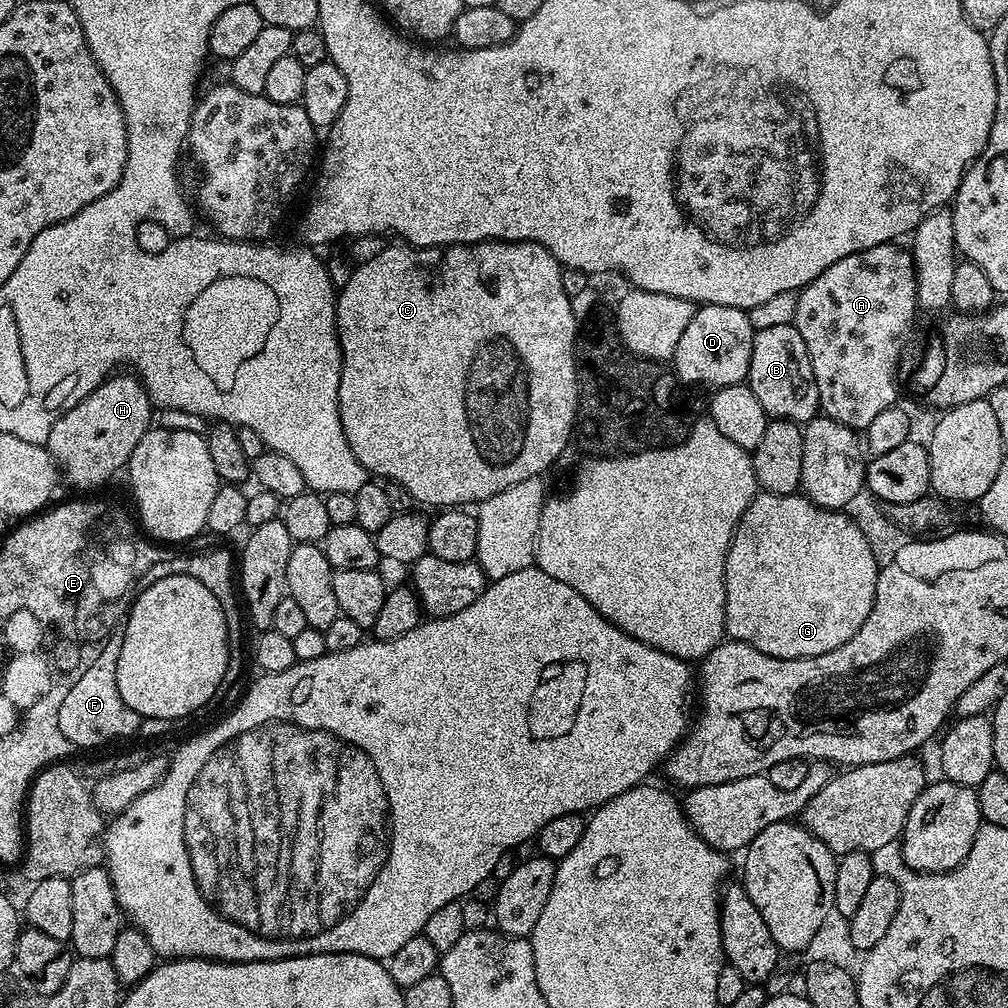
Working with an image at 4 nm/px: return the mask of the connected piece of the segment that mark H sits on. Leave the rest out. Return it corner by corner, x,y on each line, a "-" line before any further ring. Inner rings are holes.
113,374
92,391
74,410
66,410
54,422
46,441
57,469
76,488
100,488
116,471
127,465
134,446
153,427
154,405
148,390
135,375

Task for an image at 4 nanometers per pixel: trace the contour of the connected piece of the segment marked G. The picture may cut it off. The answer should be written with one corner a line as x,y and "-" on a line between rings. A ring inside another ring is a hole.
761,491
746,506
746,515
742,521
737,523
726,554
726,562
724,563
725,633
731,639
740,640
743,644
749,644
762,650
762,654
770,654
774,658
782,658
783,660
804,660
808,656
817,656
818,654
826,654
830,650
838,650
838,646
850,642
850,638
854,638
854,634
858,634
862,622
866,622
876,601
876,583
880,577
880,570
881,567
875,562
874,552
866,535
862,534
855,522
843,510
828,511
820,508
803,494
779,496
773,492

